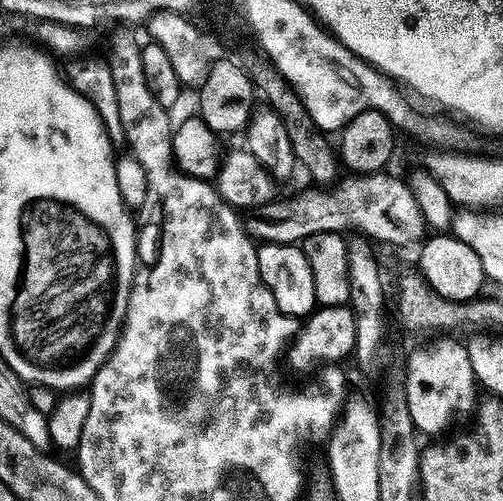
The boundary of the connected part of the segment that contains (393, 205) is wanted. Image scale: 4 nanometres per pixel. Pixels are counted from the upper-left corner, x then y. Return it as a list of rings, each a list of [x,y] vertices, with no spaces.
[[[350,174],[344,179],[341,177],[330,189],[316,186],[316,228],[312,228],[313,232],[343,233],[348,227],[374,242],[398,246],[419,243],[428,227],[412,188],[405,179],[402,181],[389,174]]]

